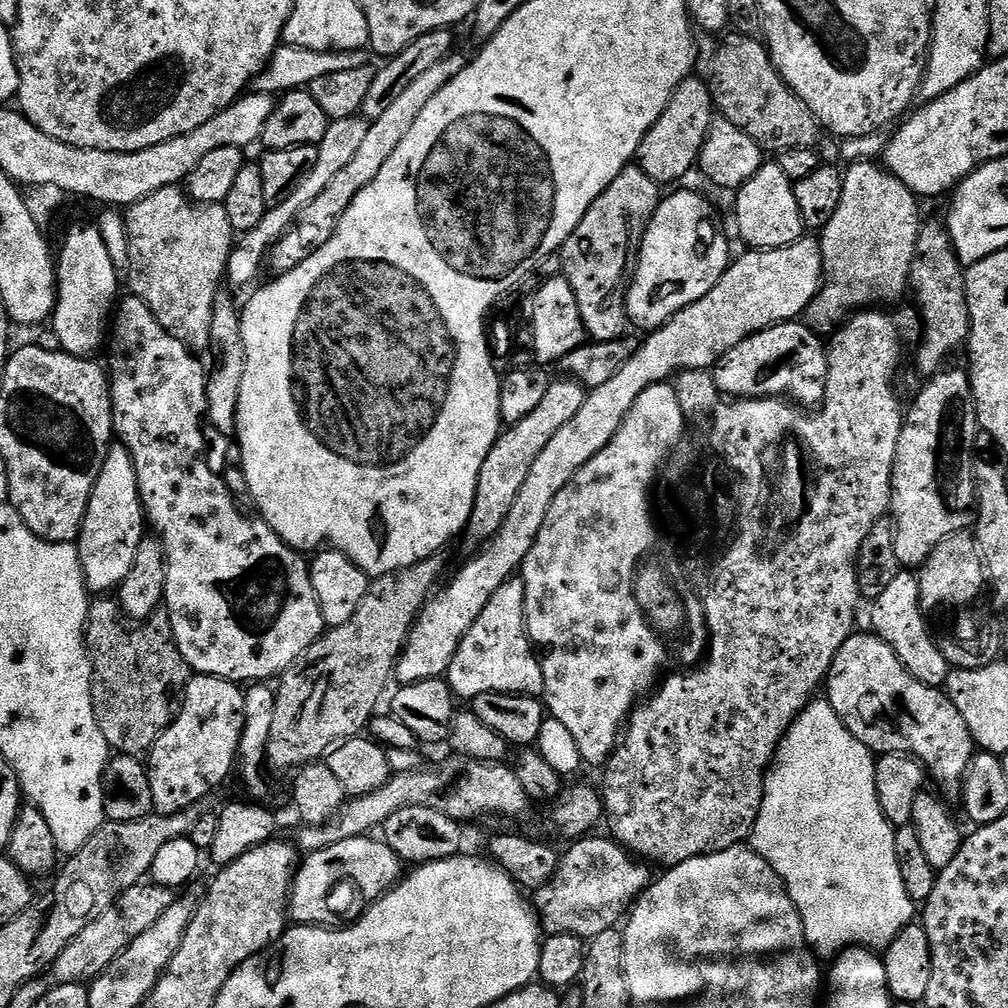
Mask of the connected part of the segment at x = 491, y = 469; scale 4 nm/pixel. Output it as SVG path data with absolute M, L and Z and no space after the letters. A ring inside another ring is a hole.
M559 379L549 383L542 402L538 402L531 414L526 414L522 422L509 424L501 431L490 454L486 454L486 462L482 462L482 474L478 478L474 510L466 529L470 543L479 545L498 534L502 522L506 522L506 514L510 514L510 506L514 506L514 498L518 498L518 490L522 490L522 482L526 482L530 474L530 466L534 466L534 462L538 462L538 454L546 450L546 442L551 442L554 434L558 434L558 430L562 430L578 410L582 410L586 389L577 380Z

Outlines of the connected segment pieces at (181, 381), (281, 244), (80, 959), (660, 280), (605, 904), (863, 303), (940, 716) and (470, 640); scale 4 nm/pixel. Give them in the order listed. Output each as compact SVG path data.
M131 294L125 296L125 300L123 297L115 309L114 323L110 328L110 339L106 344L106 348L109 348L109 365L107 364L107 367L110 369L110 383L112 385L112 430L115 439L123 444L129 454L132 455L134 470L138 474L138 490L140 491L140 501L144 504L144 515L147 523L151 527L152 524L156 527L153 528L155 535L159 536L164 544L166 582L164 583L163 607L166 609L176 645L193 673L201 676L217 676L222 680L237 682L245 682L244 680L248 680L247 682L271 681L271 676L276 678L287 672L304 655L305 650L316 643L326 631L322 610L318 606L318 598L314 598L314 586L310 582L310 574L308 573L309 565L301 553L291 548L286 542L282 542L282 538L278 538L278 534L274 534L274 530L265 520L259 518L251 520L250 517L243 516L240 513L241 505L230 494L223 475L216 473L215 476L212 473L211 466L204 461L206 386L208 385L206 368L204 372L203 366L196 361L199 359L194 353L182 342L178 342L178 338L174 338L160 325L158 318L154 318L150 306L142 303L137 296Z
M449 54L445 60L438 62L438 66L433 66L430 70L426 70L426 74L419 76L386 109L386 114L382 114L382 118L369 123L366 142L362 142L362 147L358 150L358 154L354 154L354 162L350 162L330 182L329 186L322 190L322 194L314 198L313 202L306 206L306 210L299 215L293 227L269 252L268 268L269 270L271 268L273 275L284 275L289 273L290 270L300 268L302 262L308 261L310 255L316 253L330 240L338 220L349 208L350 202L357 196L358 191L368 186L374 178L378 178L378 170L382 170L382 166L386 166L390 154L394 154L394 150L398 150L398 142L402 142L402 138L406 138L406 134L410 134L410 126L414 126L418 114L422 114L422 109L425 108L426 102L430 102L430 98L434 98L434 94L438 94L438 90L442 90L442 86L450 83L464 69L465 57L462 58L456 55Z
M151 882L130 886L130 890L123 892L112 903L110 910L102 910L102 914L66 946L51 966L50 976L54 978L53 983L91 983L120 957L121 952L130 946L130 942L138 938L138 934L146 934L146 930L150 930L150 926L154 926L154 922L158 922L158 918L162 918L164 911L177 899L177 893L173 889Z
M680 190L669 191L672 193L667 193L654 210L626 288L627 319L643 330L662 327L672 316L679 317L683 308L710 294L730 263L728 240L716 225L711 202L696 192L676 191Z
M600 834L577 839L573 843L576 845L561 855L555 877L535 891L532 900L545 931L573 933L580 939L591 940L613 929L620 916L651 884L652 873L647 863L637 862L615 840L605 840L604 844Z
M853 161L843 171L838 208L818 238L824 281L802 320L820 336L829 335L853 312L894 303L907 293L910 284L909 268L922 223L919 201L897 176L875 164Z
M867 635L849 636L848 641L838 650L826 681L828 704L834 706L838 718L842 718L850 734L854 734L858 742L871 748L873 753L900 754L907 750L923 764L925 773L940 783L941 793L959 793L964 774L968 770L968 763L974 755L974 745L966 721L962 714L958 714L958 706L954 706L947 691L931 688L914 679L902 666L900 659L892 653L890 646L886 646L886 642L882 642L879 636Z
M520 578L507 580L494 598L486 602L486 610L478 614L478 622L462 638L446 673L446 683L453 697L470 702L475 696L484 694L527 694L539 697L544 690L544 679L540 660L534 645L528 639L524 627L524 581Z

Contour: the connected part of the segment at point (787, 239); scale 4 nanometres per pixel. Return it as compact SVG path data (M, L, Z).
M766 162L735 193L736 196L736 228L752 250L785 248L801 239L806 229L798 210L798 200L794 198L794 182L782 174L779 163Z

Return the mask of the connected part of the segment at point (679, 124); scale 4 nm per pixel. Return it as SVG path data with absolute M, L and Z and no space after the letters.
M689 78L683 80L672 91L670 102L666 102L666 110L650 126L650 130L642 138L634 157L635 163L653 182L661 186L676 186L688 171L697 167L700 150L708 130L714 119L712 95L703 79Z

